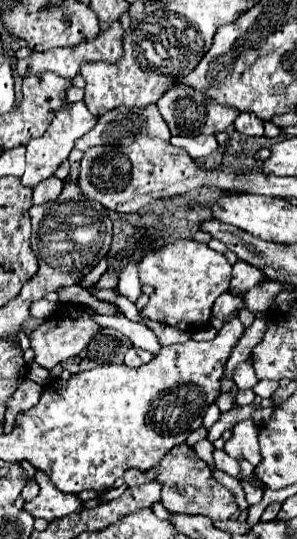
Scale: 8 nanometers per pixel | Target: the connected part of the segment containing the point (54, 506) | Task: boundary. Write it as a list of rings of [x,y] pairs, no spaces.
[[[36,471],[34,479],[40,486],[40,493],[32,501],[24,503],[24,509],[32,517],[53,521],[60,517],[66,517],[70,513],[80,513],[82,511],[82,501],[76,495],[60,493],[50,483],[49,477],[43,471]]]

